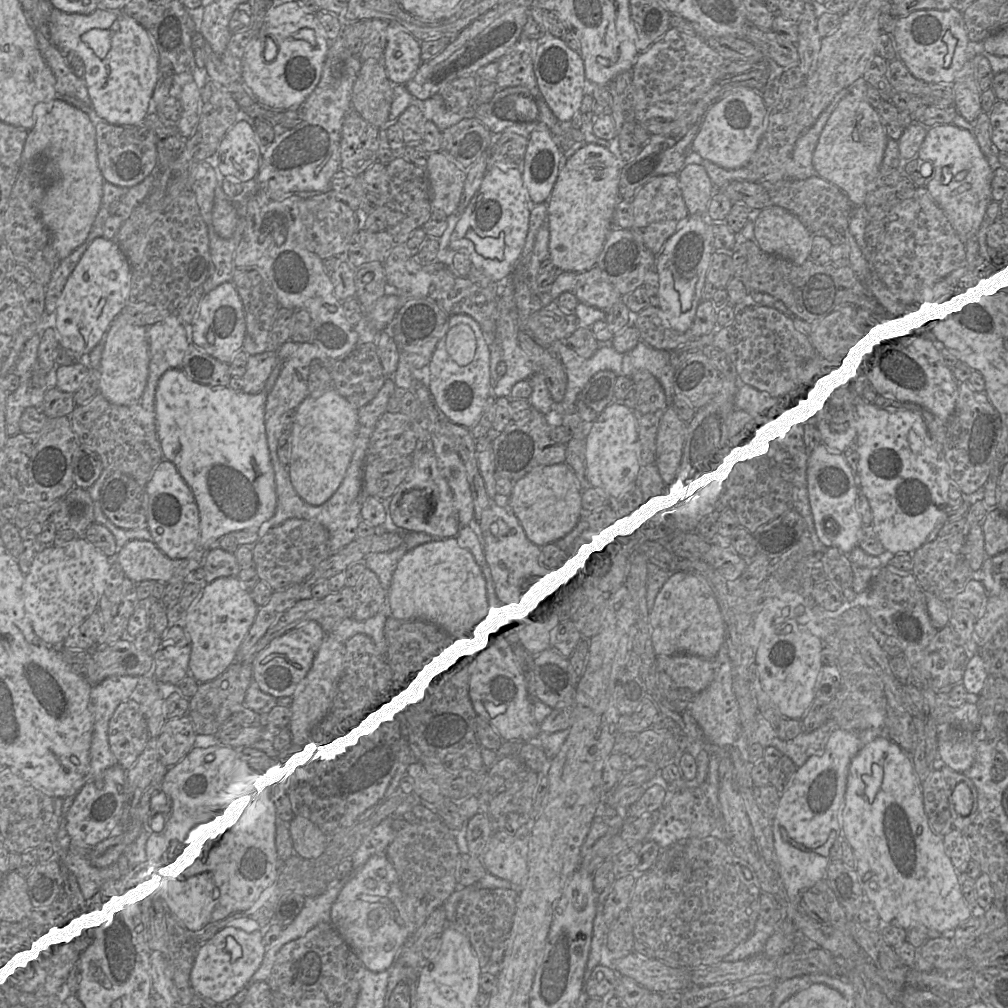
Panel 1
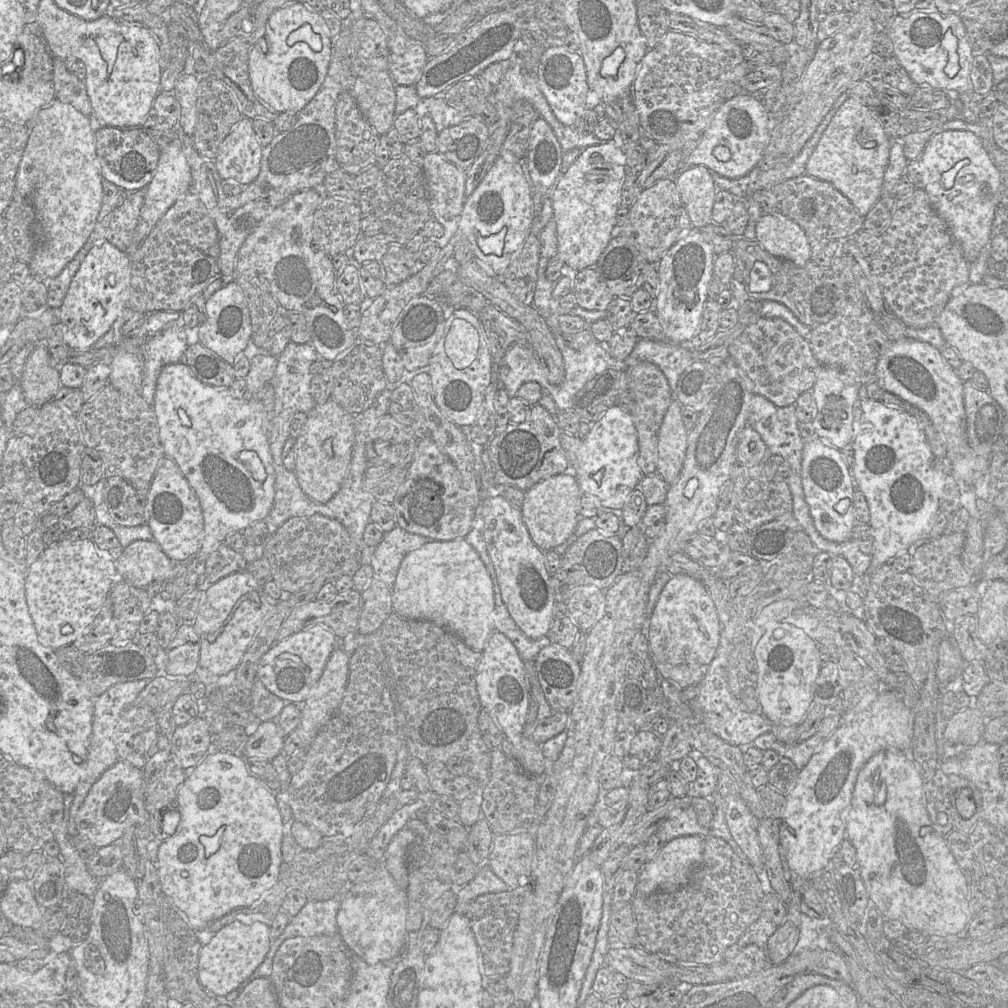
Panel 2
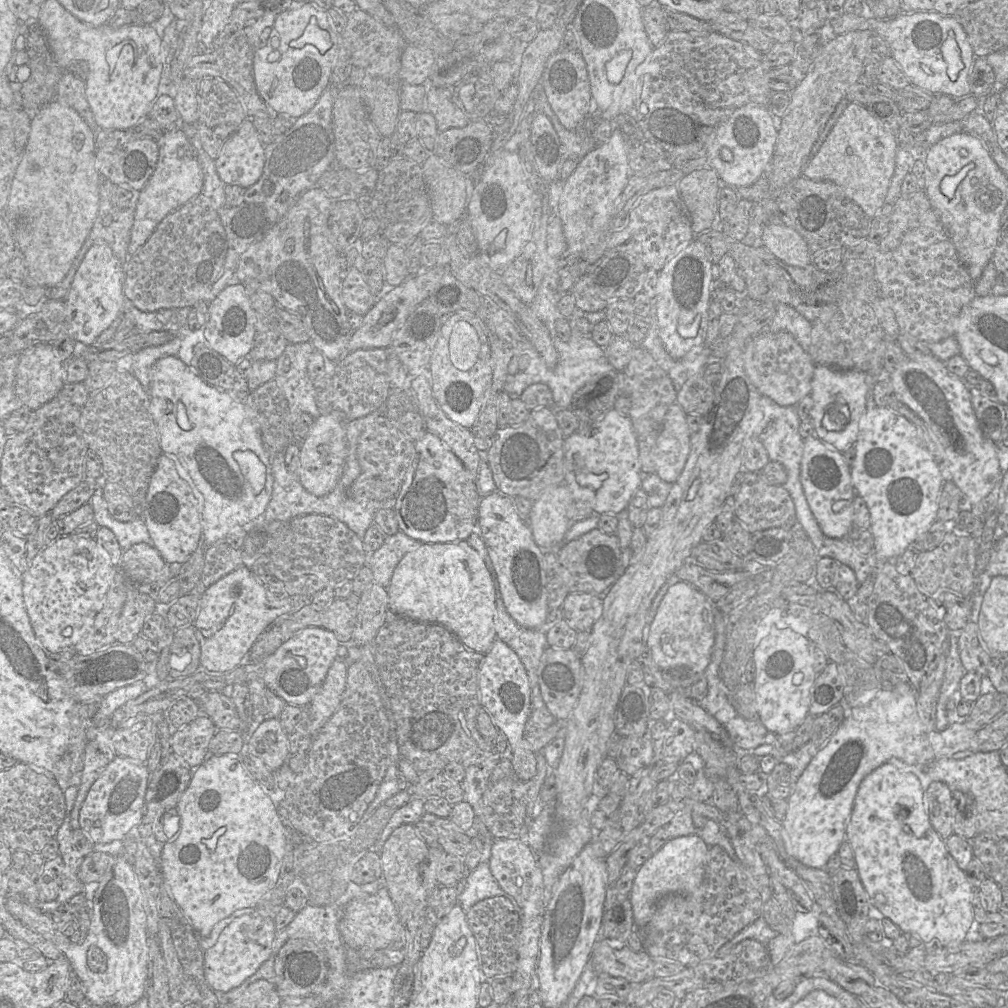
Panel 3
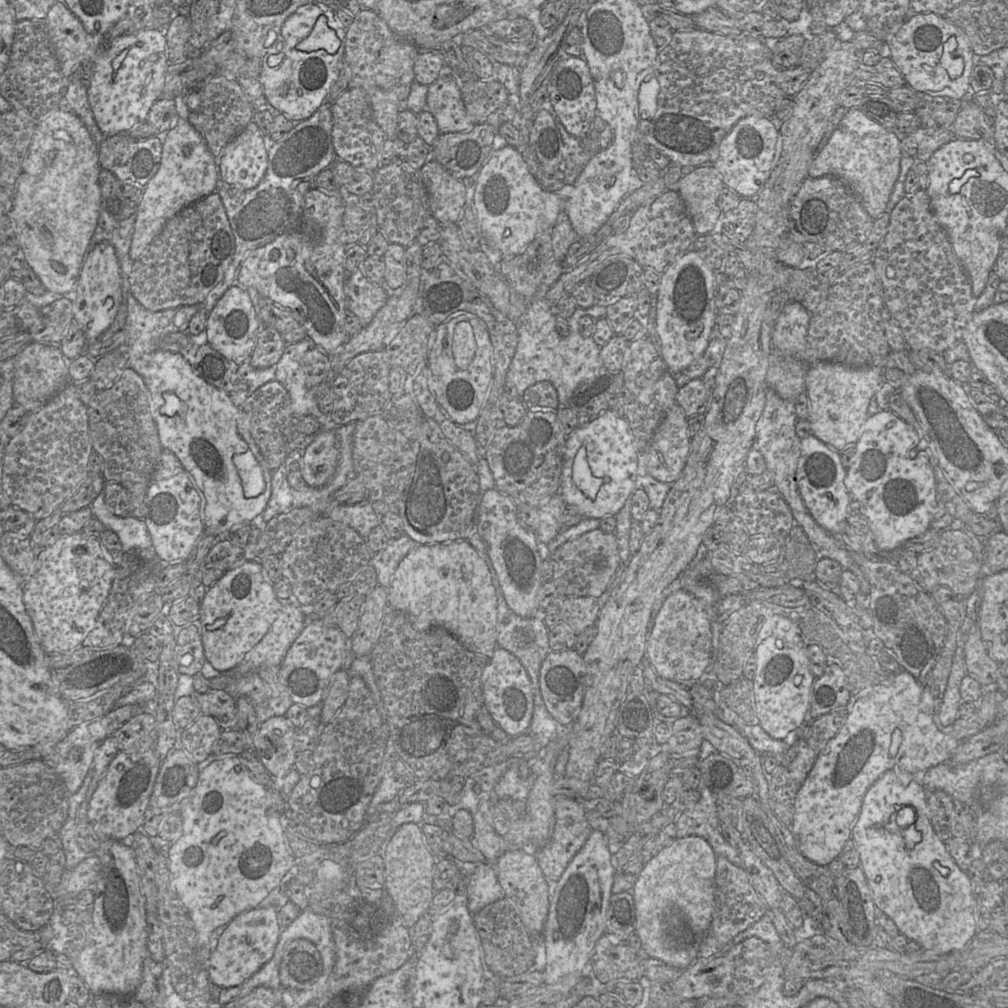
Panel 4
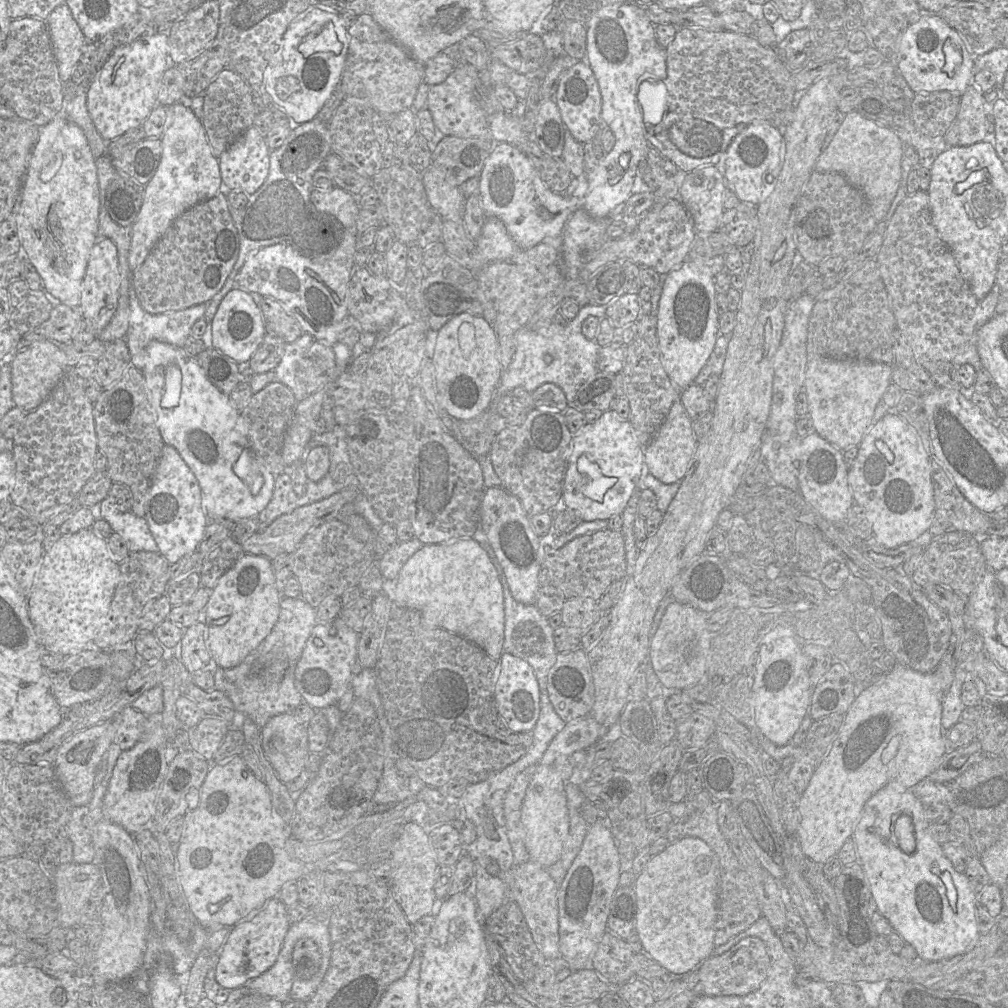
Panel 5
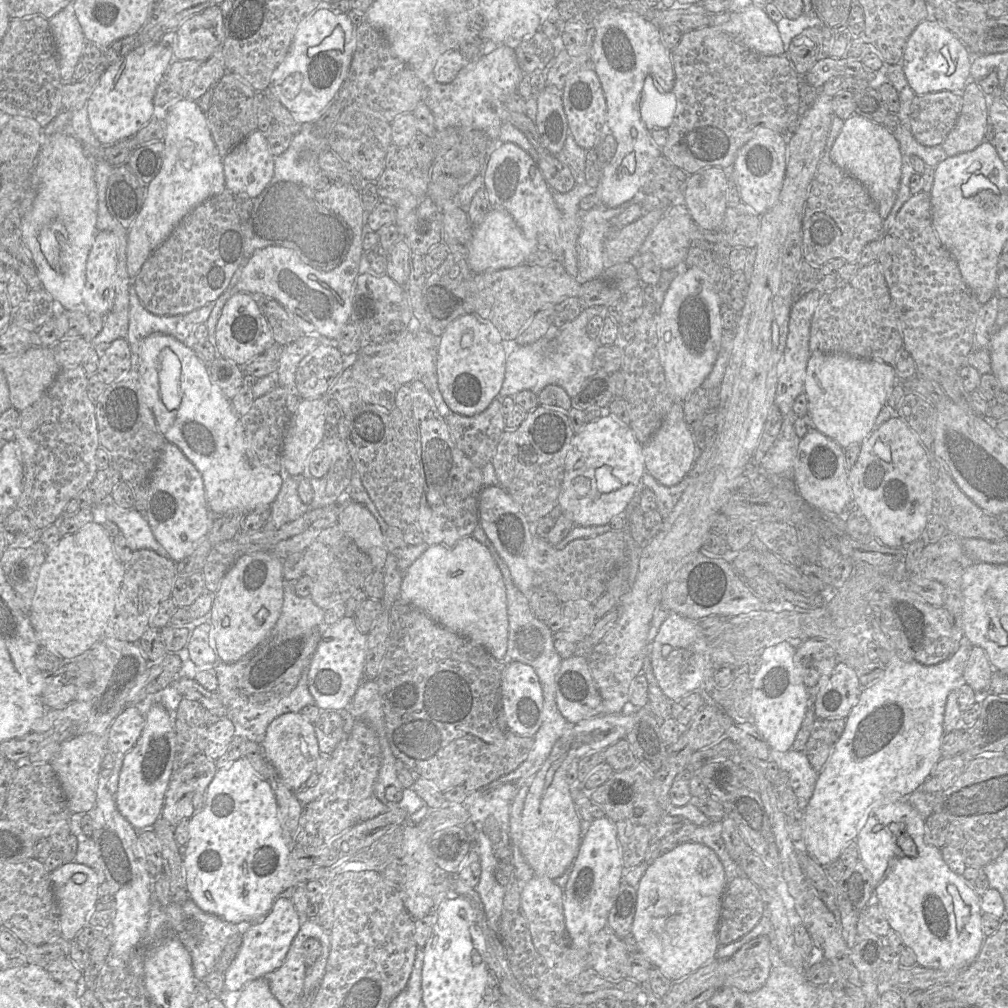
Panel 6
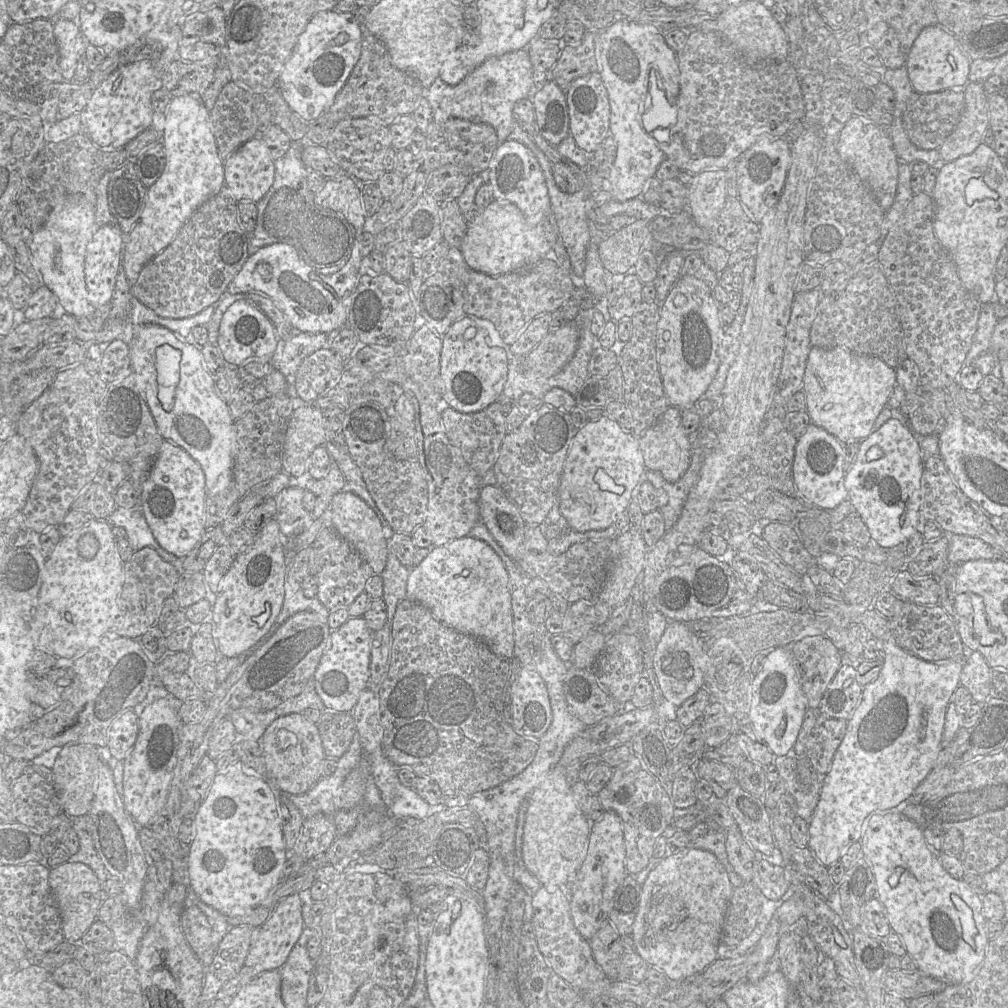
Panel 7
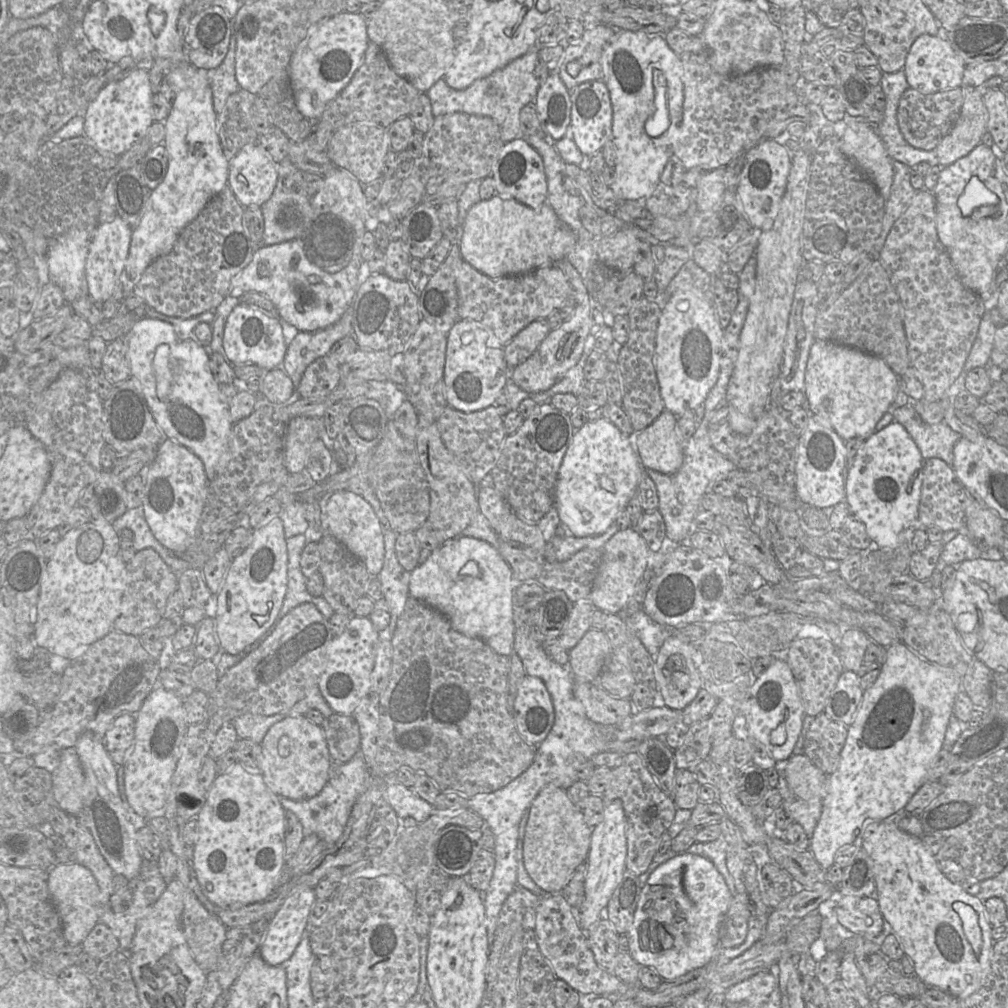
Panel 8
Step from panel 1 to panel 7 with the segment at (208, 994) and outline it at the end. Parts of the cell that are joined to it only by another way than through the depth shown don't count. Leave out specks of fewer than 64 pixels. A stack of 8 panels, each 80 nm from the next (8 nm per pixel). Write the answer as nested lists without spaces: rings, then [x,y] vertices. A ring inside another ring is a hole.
[[[293,893],[282,899],[268,919],[261,926],[254,928],[252,942],[243,968],[222,987],[222,992],[227,996],[233,997],[243,985],[249,983],[258,974],[269,970],[279,970],[285,963],[304,928],[299,893]]]

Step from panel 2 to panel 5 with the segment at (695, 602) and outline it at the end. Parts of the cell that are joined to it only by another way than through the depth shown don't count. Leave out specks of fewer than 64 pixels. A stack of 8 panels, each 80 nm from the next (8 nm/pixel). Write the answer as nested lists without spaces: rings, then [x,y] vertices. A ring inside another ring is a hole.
[[[675,600],[667,606],[650,641],[649,656],[657,677],[668,692],[680,692],[699,683],[708,669],[712,636],[707,628],[708,615]]]

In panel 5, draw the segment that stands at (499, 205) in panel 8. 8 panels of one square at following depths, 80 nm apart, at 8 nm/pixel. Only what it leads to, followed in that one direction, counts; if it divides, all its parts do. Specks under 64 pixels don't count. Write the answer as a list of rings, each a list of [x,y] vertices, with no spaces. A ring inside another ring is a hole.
[[[488,217],[476,246],[485,264],[496,261],[511,261],[519,250],[499,219]]]

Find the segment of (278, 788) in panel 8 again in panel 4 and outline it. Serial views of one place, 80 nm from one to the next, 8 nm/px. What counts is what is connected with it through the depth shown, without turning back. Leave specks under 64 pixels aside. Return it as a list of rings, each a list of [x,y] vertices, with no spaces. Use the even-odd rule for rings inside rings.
[[[274,716],[259,725],[254,752],[273,778],[283,778],[294,768],[298,752],[295,747],[296,727],[284,716]]]

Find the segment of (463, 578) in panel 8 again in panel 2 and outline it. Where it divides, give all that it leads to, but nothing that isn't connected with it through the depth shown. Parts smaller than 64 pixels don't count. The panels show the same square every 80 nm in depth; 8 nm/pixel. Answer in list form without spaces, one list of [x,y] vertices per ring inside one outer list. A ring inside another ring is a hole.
[[[465,538],[429,541],[409,552],[401,562],[392,591],[393,612],[413,620],[425,620],[441,625],[457,635],[468,647],[482,652],[494,624],[495,598],[491,576],[477,551]]]

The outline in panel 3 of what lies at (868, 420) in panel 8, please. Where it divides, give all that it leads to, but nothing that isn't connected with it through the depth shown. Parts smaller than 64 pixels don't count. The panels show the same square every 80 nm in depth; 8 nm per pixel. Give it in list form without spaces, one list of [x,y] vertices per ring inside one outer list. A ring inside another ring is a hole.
[[[816,365],[810,393],[813,399],[814,435],[821,441],[832,444],[839,452],[855,443],[860,419],[867,409],[866,395],[875,381],[874,377],[857,370]]]

